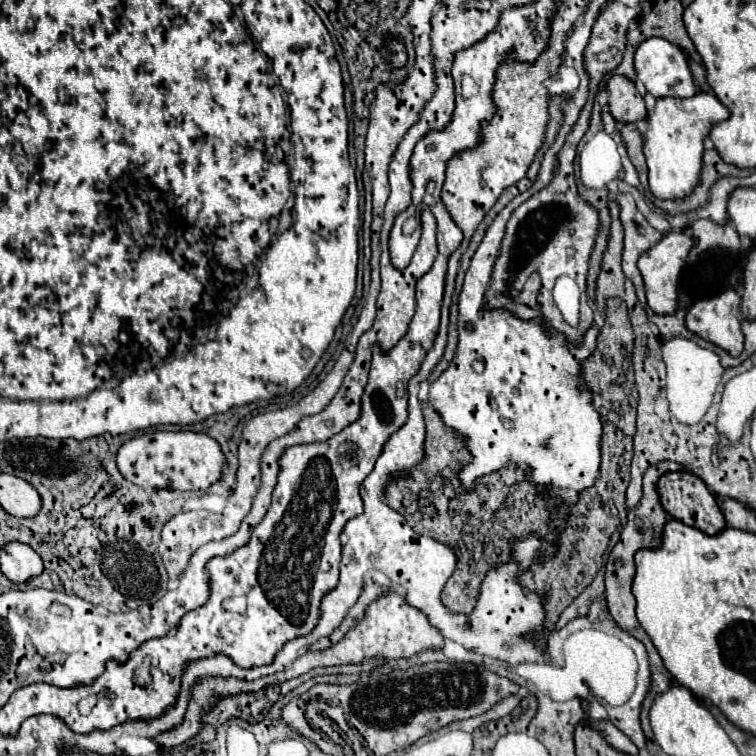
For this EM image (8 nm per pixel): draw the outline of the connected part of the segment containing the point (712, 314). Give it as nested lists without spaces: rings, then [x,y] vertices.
[[[726,289],[714,299],[694,303],[686,315],[686,329],[728,351],[732,357],[738,357],[744,349],[738,293],[734,289]]]

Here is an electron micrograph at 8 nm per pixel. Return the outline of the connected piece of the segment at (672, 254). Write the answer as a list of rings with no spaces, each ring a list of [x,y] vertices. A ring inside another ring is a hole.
[[[670,231],[668,235],[662,237],[662,241],[658,245],[654,245],[652,249],[648,249],[640,261],[640,273],[644,277],[644,285],[646,285],[646,297],[648,297],[648,307],[656,313],[656,315],[672,315],[676,311],[676,287],[678,287],[678,277],[680,271],[686,263],[686,257],[692,249],[692,237],[688,237],[682,231]]]

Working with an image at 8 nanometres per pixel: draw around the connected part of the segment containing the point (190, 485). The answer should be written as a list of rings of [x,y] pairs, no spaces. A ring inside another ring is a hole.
[[[154,431],[138,435],[120,447],[118,469],[130,483],[144,489],[152,487],[152,489],[198,491],[208,489],[222,477],[222,471],[226,469],[226,457],[218,441],[208,437],[206,433]]]

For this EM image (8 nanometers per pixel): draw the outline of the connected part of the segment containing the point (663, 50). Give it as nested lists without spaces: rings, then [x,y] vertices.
[[[662,37],[646,39],[636,49],[634,67],[636,67],[636,73],[638,73],[638,81],[656,99],[662,99],[662,97],[686,99],[686,97],[694,97],[698,93],[698,89],[694,85],[694,79],[692,79],[692,71],[688,67],[688,57],[676,45],[672,45],[670,41],[666,41]]]

